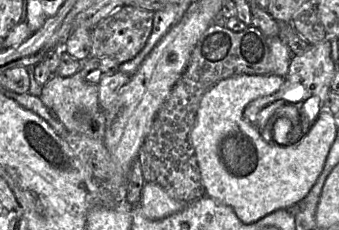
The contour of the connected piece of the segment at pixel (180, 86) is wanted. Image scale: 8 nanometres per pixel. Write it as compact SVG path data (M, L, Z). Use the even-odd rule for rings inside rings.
M223 19L211 25L194 46L187 67L172 88L168 98L157 112L147 136L138 153L145 182L160 185L165 192L176 200L192 203L206 196L206 190L191 141L191 131L196 121L196 114L204 94L222 80L235 76L269 76L274 74L274 63L267 38L254 27L247 27L242 32L233 32L223 26Z

